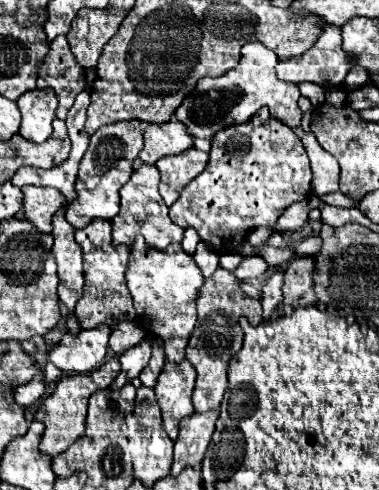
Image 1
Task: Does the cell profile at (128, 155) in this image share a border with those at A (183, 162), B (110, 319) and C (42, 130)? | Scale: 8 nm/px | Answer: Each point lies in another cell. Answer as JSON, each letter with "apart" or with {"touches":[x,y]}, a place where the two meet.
{"A":"apart","B":{"touches":[91,221]},"C":"apart"}

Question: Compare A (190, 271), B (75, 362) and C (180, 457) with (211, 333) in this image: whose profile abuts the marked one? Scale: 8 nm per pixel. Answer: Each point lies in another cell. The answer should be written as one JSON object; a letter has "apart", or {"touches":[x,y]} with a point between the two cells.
{"A":{"touches":[196,318]},"B":"apart","C":{"touches":[207,411]}}

